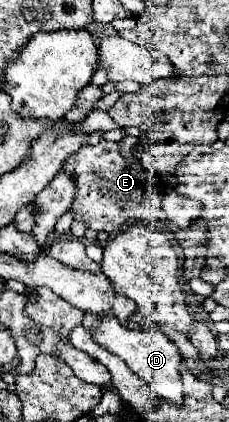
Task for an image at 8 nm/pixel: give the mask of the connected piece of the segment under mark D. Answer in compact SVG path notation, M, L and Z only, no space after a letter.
M98 315L100 317L100 325L98 329L92 333L94 339L106 347L110 353L118 355L142 381L146 381L160 399L172 403L172 405L182 405L182 377L180 377L180 371L178 367L182 365L182 355L176 347L174 341L170 341L164 333L160 331L154 331L154 329L144 329L144 331L132 331L132 329L126 329L118 323L116 317L104 317L104 315Z

